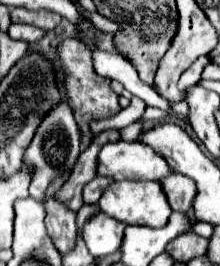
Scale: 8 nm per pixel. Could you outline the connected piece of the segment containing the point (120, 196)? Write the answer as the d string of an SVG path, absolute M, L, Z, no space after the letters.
M114 182L102 194L98 206L124 224L142 222L140 226L150 228L163 227L172 214L160 182Z

